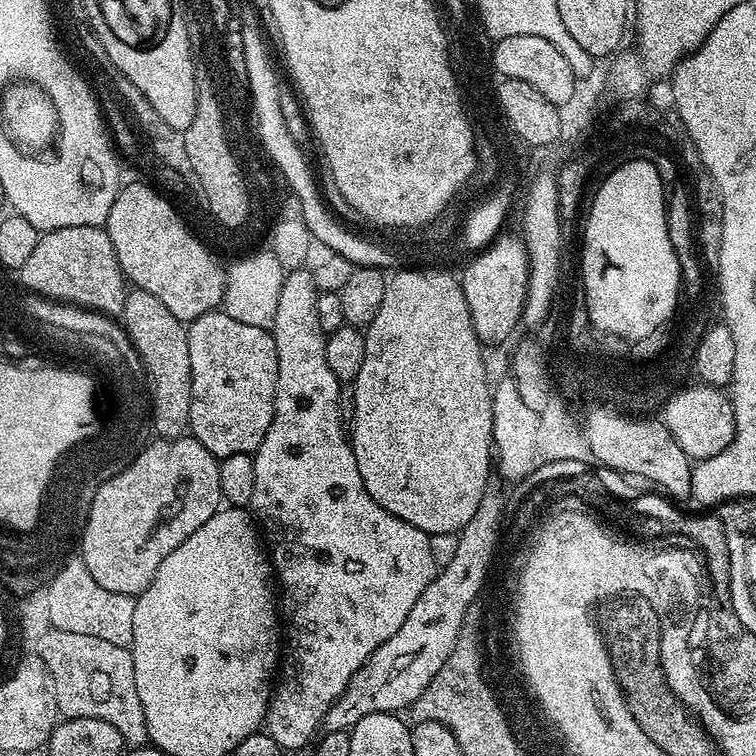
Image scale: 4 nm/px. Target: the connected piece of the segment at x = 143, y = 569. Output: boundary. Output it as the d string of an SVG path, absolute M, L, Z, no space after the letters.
M185 434L179 438L160 438L149 443L134 458L126 470L122 470L114 478L110 478L100 488L95 507L90 510L91 524L88 527L86 563L90 574L94 574L94 582L98 586L106 586L106 590L114 590L114 594L126 594L137 597L150 586L154 574L158 574L158 566L173 550L178 550L198 526L210 522L210 518L222 507L217 457L202 446L202 442Z

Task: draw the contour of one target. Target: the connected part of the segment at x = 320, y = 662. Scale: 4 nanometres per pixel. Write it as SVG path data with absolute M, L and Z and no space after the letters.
M307 268L285 275L282 294L278 294L278 314L274 314L270 329L278 350L274 414L266 438L262 438L252 456L254 494L250 512L262 529L275 579L279 587L280 584L284 587L282 608L288 611L288 624L292 627L292 649L288 657L287 652L283 657L282 675L268 701L266 717L266 731L281 750L304 748L308 743L309 747L313 743L325 714L344 693L350 678L406 622L406 614L422 598L422 590L430 586L438 571L428 533L382 510L366 494L366 486L362 486L362 474L358 474L346 435L346 420L340 417L342 385L330 374L330 366L326 366L326 335L318 322L317 295L316 283Z

